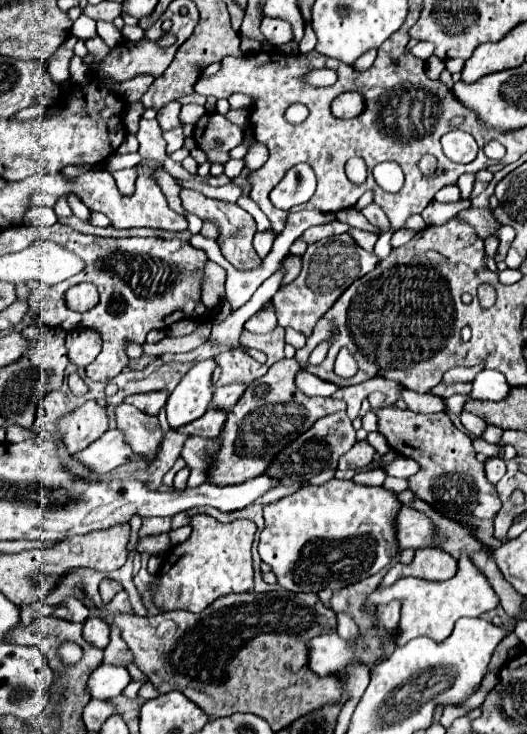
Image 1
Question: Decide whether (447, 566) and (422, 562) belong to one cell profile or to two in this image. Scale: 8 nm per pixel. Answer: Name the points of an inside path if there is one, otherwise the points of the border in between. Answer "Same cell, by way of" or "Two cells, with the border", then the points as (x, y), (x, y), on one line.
Same cell, by way of (434, 560)

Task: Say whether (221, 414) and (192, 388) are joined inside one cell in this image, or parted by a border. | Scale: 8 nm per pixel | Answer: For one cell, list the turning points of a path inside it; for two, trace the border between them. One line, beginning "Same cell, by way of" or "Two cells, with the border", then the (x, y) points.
Two cells, with the border (178, 430), (178, 428), (191, 424), (193, 421), (199, 420), (199, 417), (202, 417), (207, 412), (207, 409), (210, 409), (210, 406), (212, 406)

